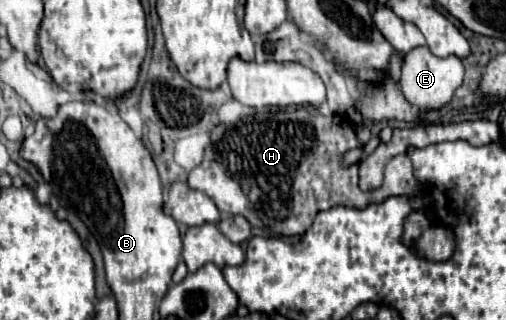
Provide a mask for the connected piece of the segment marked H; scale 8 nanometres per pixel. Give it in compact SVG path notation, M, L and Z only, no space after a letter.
M258 109L252 115L242 117L238 123L218 125L212 131L212 143L206 147L204 161L188 173L188 185L196 191L206 193L222 213L244 215L252 225L270 229L274 235L304 235L312 225L318 211L330 209L332 205L364 207L368 203L384 201L392 195L414 195L420 191L412 175L412 163L408 155L398 155L388 161L384 171L382 187L374 191L362 191L358 187L358 163L342 167L346 151L358 147L356 131L348 117L342 115L314 115L308 109Z

